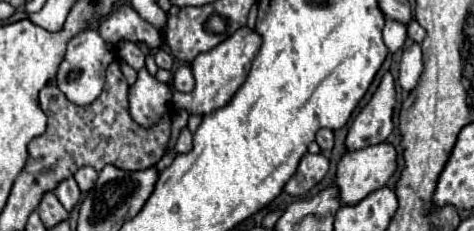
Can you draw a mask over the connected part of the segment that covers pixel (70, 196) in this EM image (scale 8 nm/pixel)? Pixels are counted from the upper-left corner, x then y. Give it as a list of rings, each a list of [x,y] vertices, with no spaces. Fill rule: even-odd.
[[[71,178],[71,180],[65,180],[63,184],[59,184],[59,188],[55,188],[55,196],[65,206],[65,210],[73,210],[77,206],[77,202],[81,200],[81,190],[79,190],[77,182]]]

